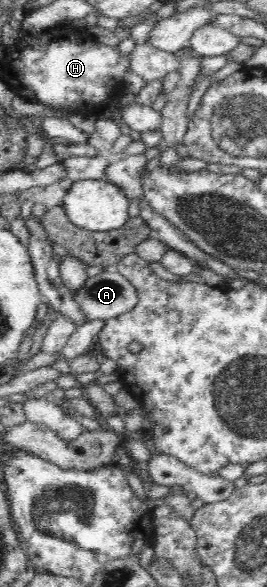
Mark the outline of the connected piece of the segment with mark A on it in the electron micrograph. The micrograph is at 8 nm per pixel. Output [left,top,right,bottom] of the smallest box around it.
[71,268,139,321]

